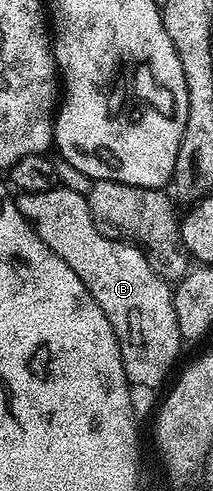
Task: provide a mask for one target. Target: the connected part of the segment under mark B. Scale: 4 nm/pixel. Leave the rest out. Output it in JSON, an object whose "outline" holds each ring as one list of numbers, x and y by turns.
{"outline":[[55,188,39,194,19,193,16,201,20,212,34,227,40,240,44,240,44,244,48,244,48,248,52,248,52,252,56,252,56,256,60,256,60,260,64,260,64,264,68,264,68,268,72,268,72,272,80,276,87,294,94,297,96,304,100,304,104,316,108,316,108,324,112,332,116,332,126,379,135,386,161,387,161,382,166,377,167,379,171,377,170,369,173,368,182,346,184,347,182,333,176,324,171,283,161,278,150,267,148,260,144,260,137,246,117,242,99,232,90,215,85,194,77,194,65,188]]}

